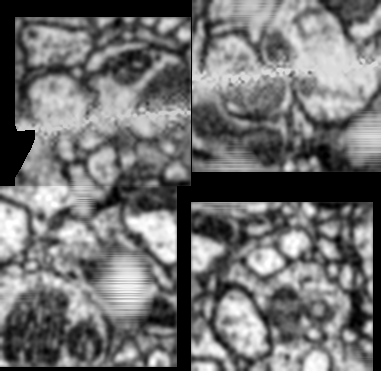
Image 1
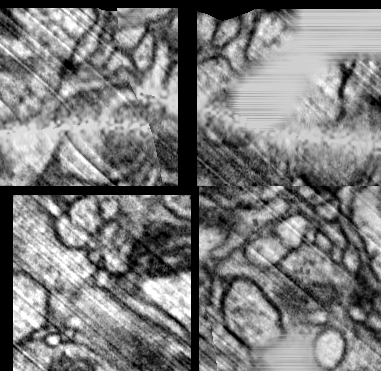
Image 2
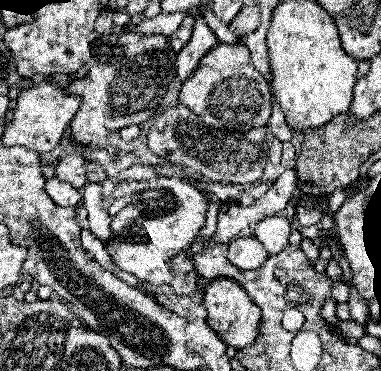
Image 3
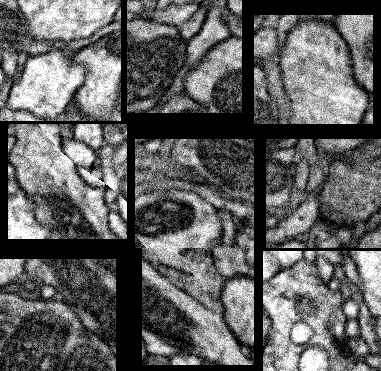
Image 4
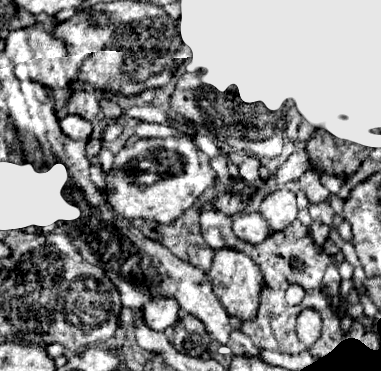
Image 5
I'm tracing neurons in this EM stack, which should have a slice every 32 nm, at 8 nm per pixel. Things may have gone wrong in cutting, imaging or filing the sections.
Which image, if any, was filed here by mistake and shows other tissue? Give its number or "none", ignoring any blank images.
none

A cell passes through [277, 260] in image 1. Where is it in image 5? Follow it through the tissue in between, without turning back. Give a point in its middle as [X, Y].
[252, 227]

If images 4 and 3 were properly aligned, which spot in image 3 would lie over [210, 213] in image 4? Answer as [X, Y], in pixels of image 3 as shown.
[191, 196]

